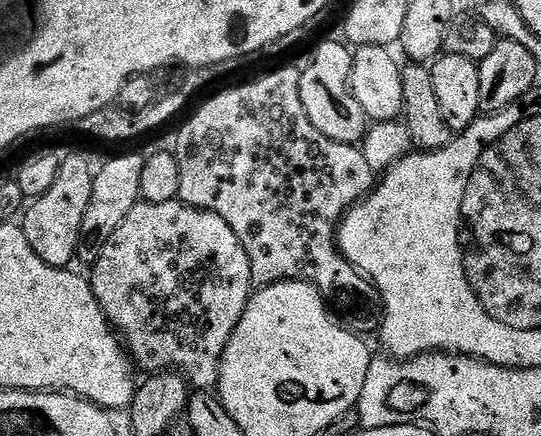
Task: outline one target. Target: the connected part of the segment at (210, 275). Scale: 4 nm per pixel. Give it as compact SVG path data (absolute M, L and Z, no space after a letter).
M177 199L170 203L150 203L141 200L122 219L122 227L106 239L106 247L96 256L96 262L90 266L90 280L92 290L102 307L102 311L108 316L108 324L122 338L131 360L137 366L145 369L145 374L167 373L169 371L179 371L190 382L191 388L196 391L208 391L219 382L220 379L220 360L226 351L226 343L230 343L230 335L234 335L234 327L238 327L238 319L242 319L242 311L246 311L248 298L254 292L252 284L252 272L250 271L250 259L234 231L217 213L207 213L204 209L195 209L185 205L183 201Z

